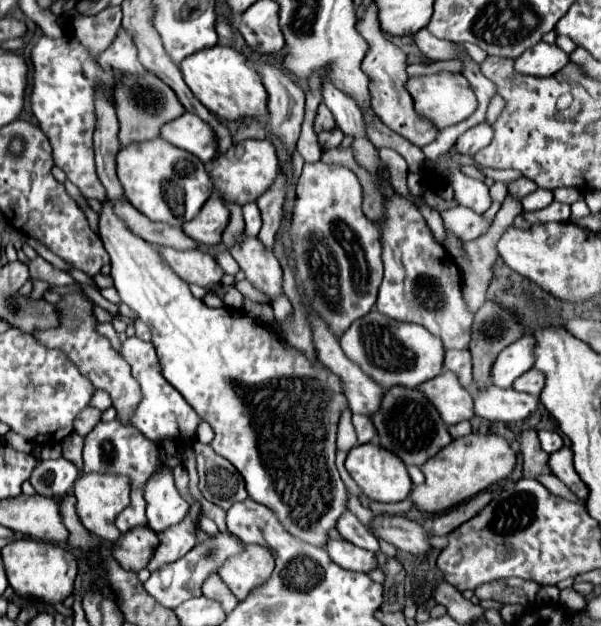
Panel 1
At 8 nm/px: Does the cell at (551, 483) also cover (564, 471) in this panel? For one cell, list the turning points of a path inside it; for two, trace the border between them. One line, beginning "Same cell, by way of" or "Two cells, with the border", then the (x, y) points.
Two cells, with the border (550, 474), (560, 479), (562, 484), (567, 486), (568, 490), (581, 501)

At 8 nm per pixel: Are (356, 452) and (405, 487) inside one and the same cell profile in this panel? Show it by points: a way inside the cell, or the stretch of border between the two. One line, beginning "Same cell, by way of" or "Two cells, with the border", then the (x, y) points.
Same cell, by way of (366, 455), (371, 473), (396, 486)

